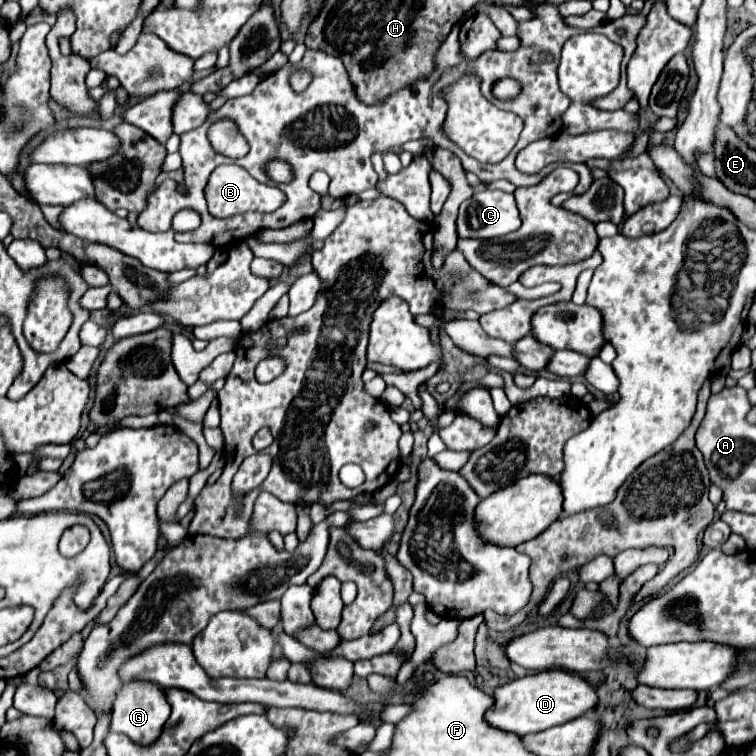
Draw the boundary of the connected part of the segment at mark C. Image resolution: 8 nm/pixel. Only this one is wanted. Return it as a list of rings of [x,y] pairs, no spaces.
[[[479,190],[459,208],[459,238],[495,238],[521,226],[513,194],[501,190]]]

